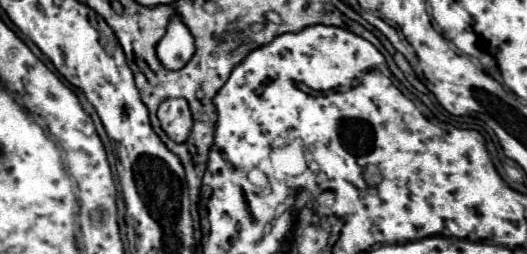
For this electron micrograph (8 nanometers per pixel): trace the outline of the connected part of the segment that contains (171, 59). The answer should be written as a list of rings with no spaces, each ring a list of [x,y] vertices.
[[[172,18],[166,34],[156,46],[156,56],[164,68],[184,68],[196,51],[194,38],[180,18]]]

